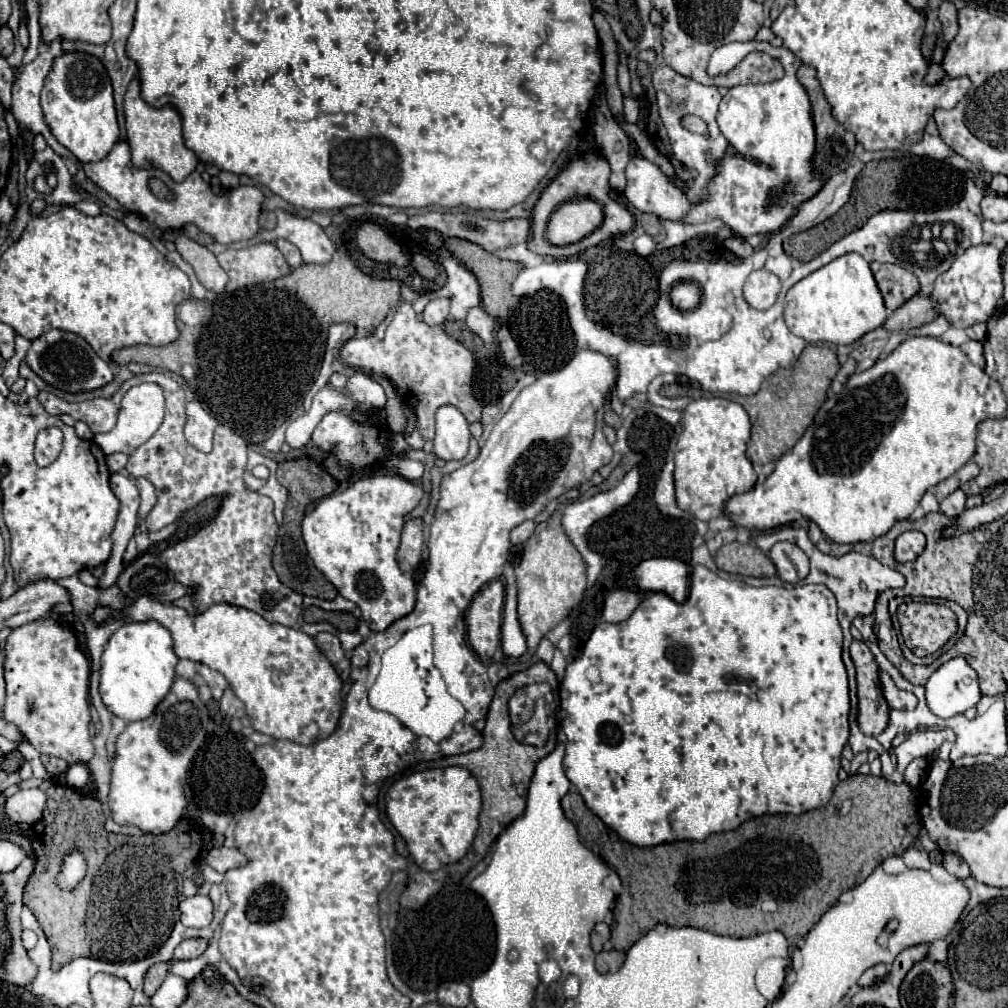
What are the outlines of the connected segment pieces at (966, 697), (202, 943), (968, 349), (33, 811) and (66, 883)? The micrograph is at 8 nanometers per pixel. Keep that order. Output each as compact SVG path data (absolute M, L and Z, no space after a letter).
M963 656L947 660L925 684L927 706L939 718L963 714L981 698L977 674Z
M189 938L189 940L183 940L177 948L175 948L175 954L173 954L173 960L191 960L191 958L197 958L205 952L207 948L207 940L203 938Z
M969 340L969 342L965 342L963 346L961 346L961 350L969 356L969 360L971 362L975 362L977 366L985 366L985 358L983 358L983 344L981 342L977 342L977 340Z
M41 788L19 790L11 798L7 798L5 812L13 822L35 824L41 818L41 812L45 808L45 800L47 798Z
M73 848L61 860L61 870L57 874L57 886L61 890L73 890L83 880L85 872L87 872L87 862L85 862L83 852Z

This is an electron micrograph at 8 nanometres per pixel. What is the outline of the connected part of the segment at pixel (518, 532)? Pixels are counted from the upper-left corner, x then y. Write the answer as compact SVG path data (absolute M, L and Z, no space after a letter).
M527 520L527 522L519 524L519 526L513 528L513 532L511 532L511 544L523 544L533 532L535 532L535 522L533 522L533 520Z

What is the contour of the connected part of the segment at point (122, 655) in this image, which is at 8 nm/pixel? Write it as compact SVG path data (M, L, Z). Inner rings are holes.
M157 620L131 622L121 626L105 646L101 658L101 684L99 692L103 704L119 718L133 722L145 720L153 714L155 706L165 698L173 680L179 658L173 652L171 632Z

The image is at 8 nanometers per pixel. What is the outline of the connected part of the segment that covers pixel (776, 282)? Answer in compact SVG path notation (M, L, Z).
M759 268L749 274L743 294L745 294L745 300L749 302L749 306L753 306L757 310L767 310L769 306L775 304L779 290L781 290L781 280L773 272Z

